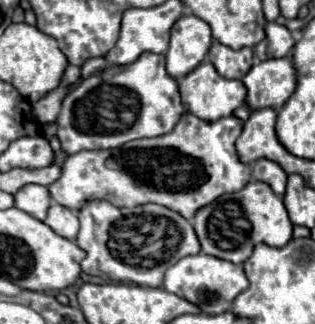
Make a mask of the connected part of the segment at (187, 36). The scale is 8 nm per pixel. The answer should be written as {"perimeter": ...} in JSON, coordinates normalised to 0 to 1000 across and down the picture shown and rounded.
{"perimeter":[[[575,49],[543,86],[543,130],[524,167],[530,228],[549,241],[594,235],[625,210],[670,148],[670,86],[638,56]]]}

